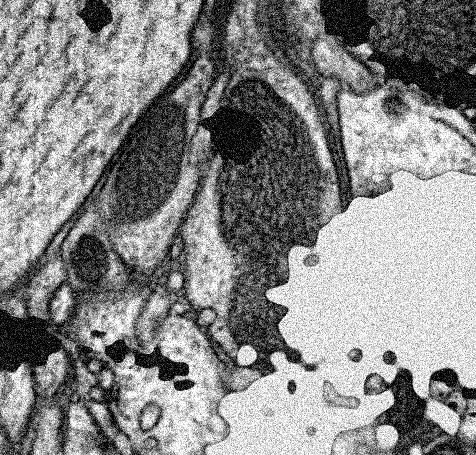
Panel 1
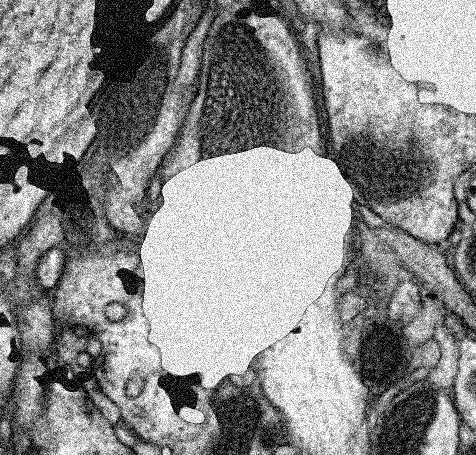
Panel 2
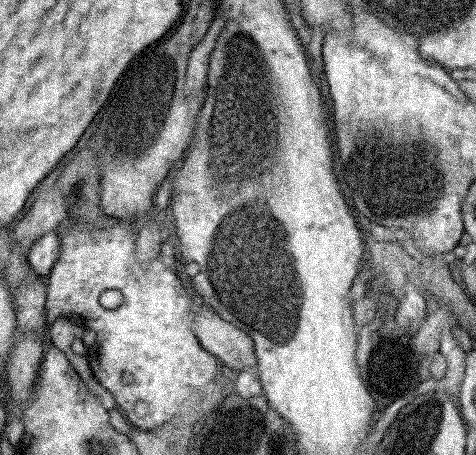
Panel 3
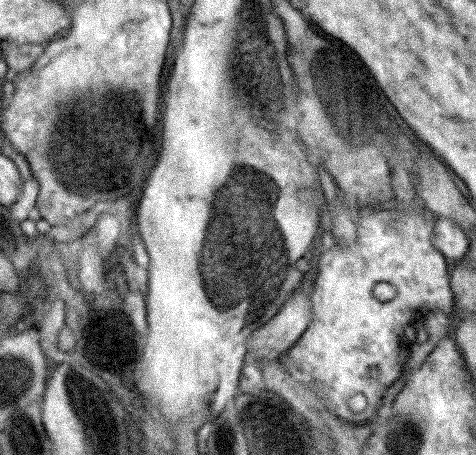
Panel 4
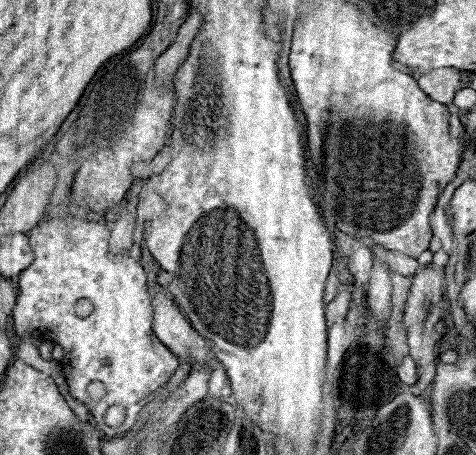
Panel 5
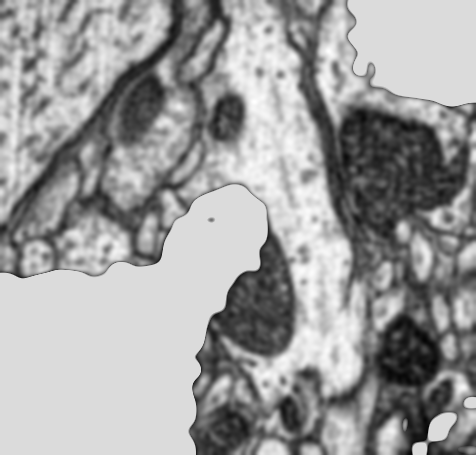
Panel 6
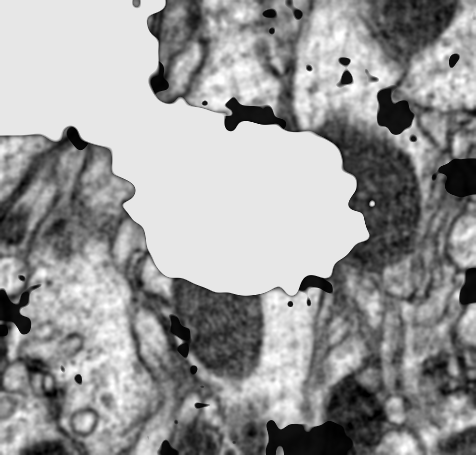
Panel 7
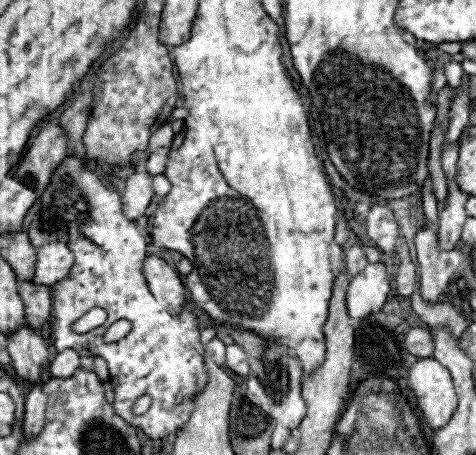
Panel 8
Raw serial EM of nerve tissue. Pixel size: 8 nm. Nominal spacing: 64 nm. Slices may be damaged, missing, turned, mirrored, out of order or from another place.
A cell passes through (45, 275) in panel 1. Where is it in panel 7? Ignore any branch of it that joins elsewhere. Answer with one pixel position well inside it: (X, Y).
(14, 233)

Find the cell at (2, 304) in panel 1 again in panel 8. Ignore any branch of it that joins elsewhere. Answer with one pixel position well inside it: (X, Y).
(15, 248)

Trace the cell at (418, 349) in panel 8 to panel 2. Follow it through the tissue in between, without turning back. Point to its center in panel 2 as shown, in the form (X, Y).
(432, 351)

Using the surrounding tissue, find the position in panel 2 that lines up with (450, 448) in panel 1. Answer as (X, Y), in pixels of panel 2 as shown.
(423, 397)

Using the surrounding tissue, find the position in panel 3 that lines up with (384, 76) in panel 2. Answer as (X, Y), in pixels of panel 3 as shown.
(390, 89)

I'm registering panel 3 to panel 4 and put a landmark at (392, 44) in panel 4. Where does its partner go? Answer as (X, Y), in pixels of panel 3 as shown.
(95, 52)

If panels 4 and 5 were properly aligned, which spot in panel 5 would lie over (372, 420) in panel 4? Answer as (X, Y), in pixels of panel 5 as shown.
(99, 436)

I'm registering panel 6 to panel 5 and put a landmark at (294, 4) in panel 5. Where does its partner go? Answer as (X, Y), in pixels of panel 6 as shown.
(317, 13)

